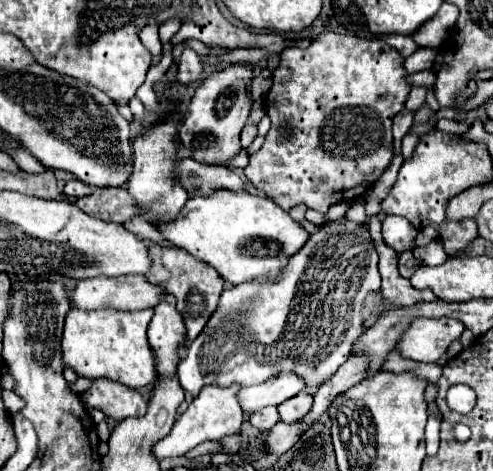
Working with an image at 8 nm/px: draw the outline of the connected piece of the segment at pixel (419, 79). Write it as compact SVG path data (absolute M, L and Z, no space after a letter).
M421 71L415 75L407 77L409 85L423 85L423 87L433 87L435 85L435 73L433 71Z

